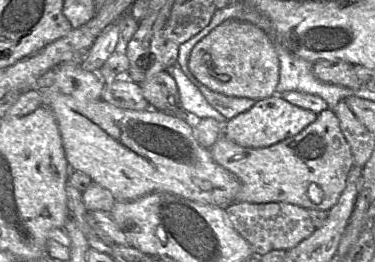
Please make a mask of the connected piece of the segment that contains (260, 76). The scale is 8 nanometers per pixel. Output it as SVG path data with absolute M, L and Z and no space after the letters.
M227 19L215 27L191 50L188 68L210 90L256 102L276 94L279 59L271 38L258 26L244 20Z

